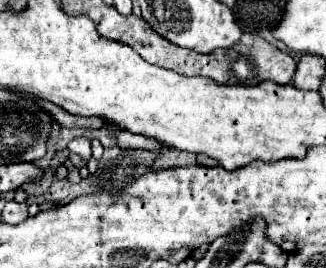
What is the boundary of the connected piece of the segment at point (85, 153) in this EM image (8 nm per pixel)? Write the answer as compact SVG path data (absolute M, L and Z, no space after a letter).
M76 137L74 141L68 143L68 149L70 149L72 153L80 155L84 161L88 161L88 159L92 157L92 153L90 153L90 141L88 141L86 137Z

